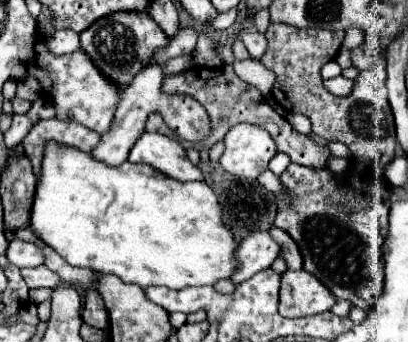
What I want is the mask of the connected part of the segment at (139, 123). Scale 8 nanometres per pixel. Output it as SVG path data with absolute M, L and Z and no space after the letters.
M161 63L145 65L133 77L129 87L121 95L121 105L117 107L113 127L109 133L105 133L105 137L101 137L101 143L91 151L93 157L97 157L109 165L121 165L127 159L129 147L133 147L135 137L141 135L141 131L145 131L145 121L147 121L149 113L159 113L163 117L163 121L167 123L167 127L173 129L177 133L177 137L181 137L185 141L197 143L197 141L205 141L211 135L211 119L209 119L209 113L205 111L205 107L201 107L201 103L191 95L167 93L163 89L163 77L165 77L165 65L161 65Z

